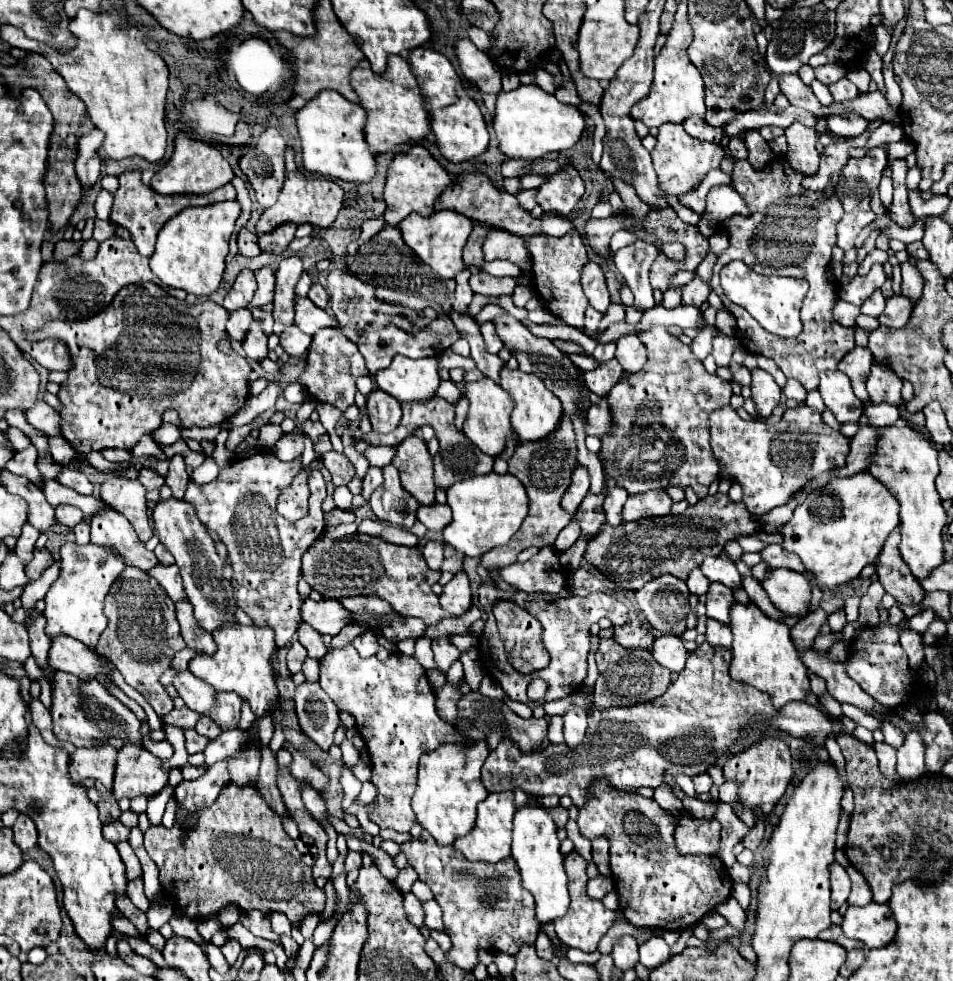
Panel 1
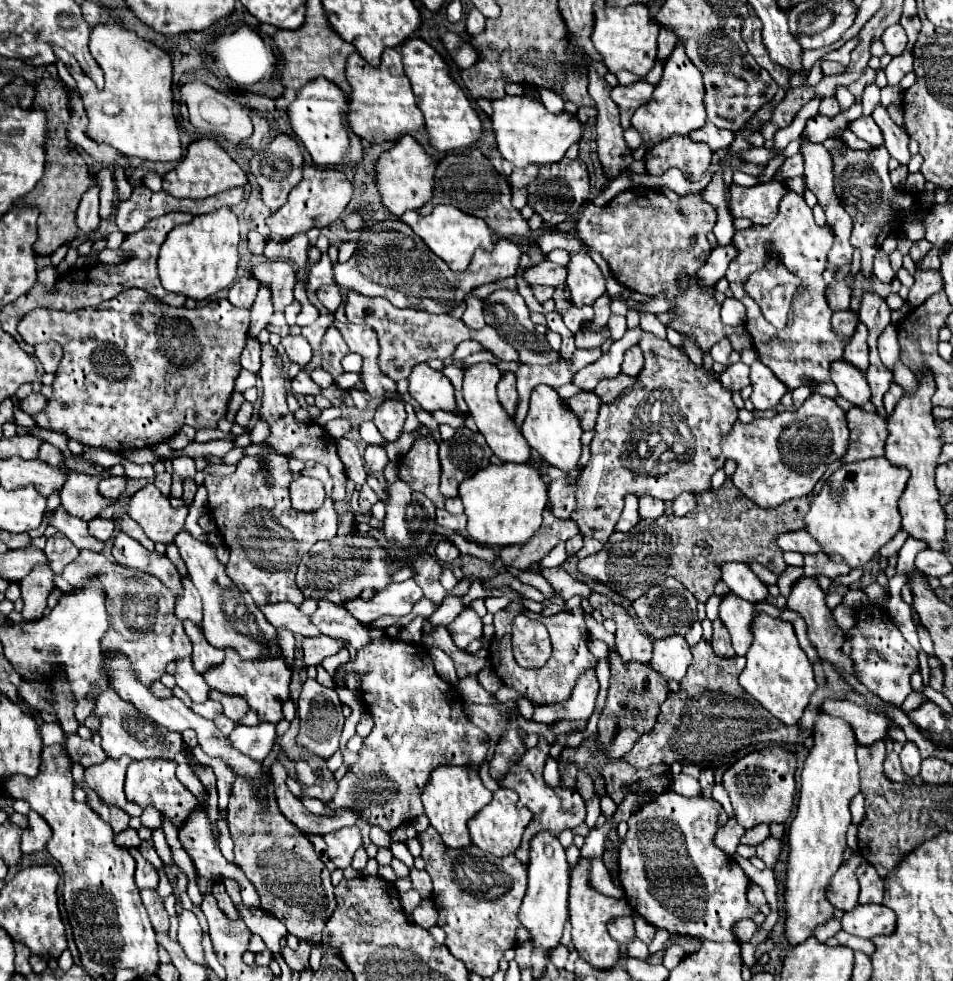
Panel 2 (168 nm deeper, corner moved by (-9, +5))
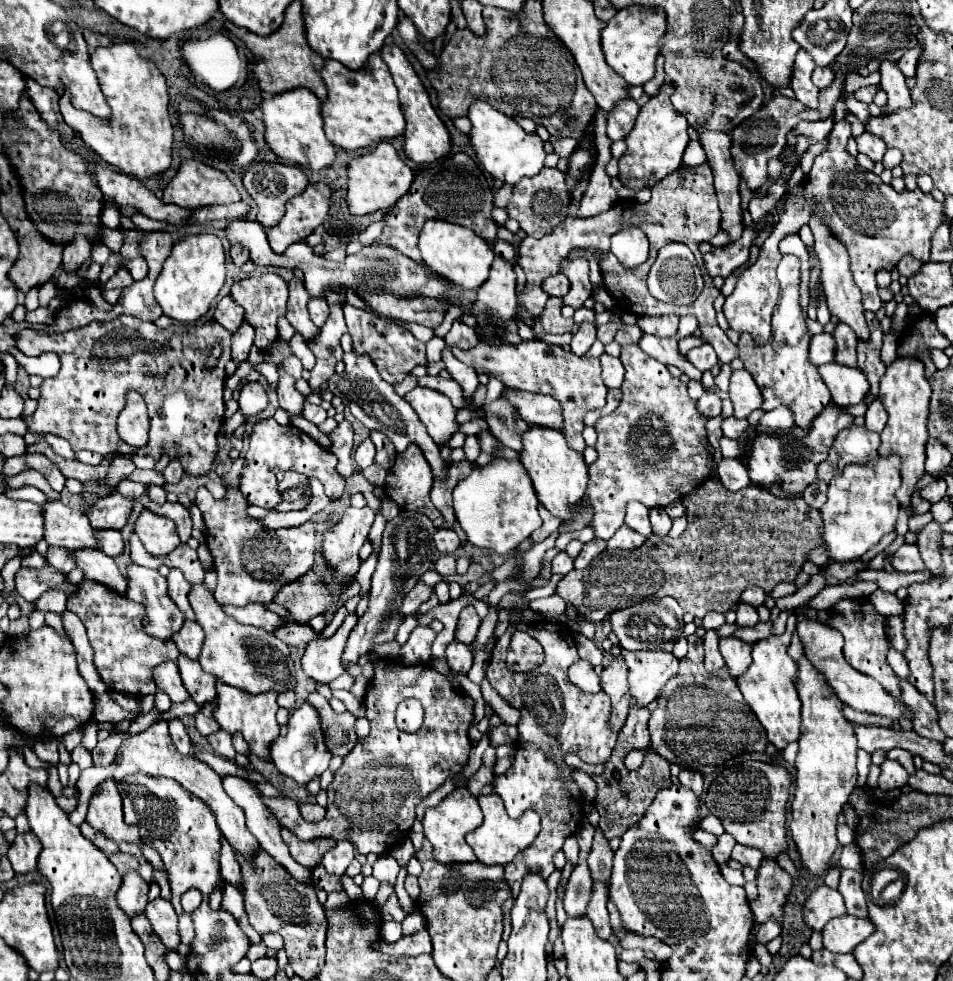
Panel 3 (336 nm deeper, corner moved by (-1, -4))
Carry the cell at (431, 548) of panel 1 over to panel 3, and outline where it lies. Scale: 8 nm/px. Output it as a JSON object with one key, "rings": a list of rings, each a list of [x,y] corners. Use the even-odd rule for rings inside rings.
{"rings":[[[439,556],[439,560],[433,564],[433,568],[443,576],[455,574],[455,558],[453,556]]]}

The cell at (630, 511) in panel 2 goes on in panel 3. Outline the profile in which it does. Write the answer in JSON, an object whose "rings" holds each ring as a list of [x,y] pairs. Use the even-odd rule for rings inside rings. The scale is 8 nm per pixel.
{"rings":[[[625,524],[615,532],[615,536],[611,540],[607,540],[607,548],[609,550],[615,550],[615,548],[621,548],[621,550],[635,550],[639,546],[643,546],[647,542],[645,536],[639,536],[637,532],[631,532],[631,528],[627,528]]]}

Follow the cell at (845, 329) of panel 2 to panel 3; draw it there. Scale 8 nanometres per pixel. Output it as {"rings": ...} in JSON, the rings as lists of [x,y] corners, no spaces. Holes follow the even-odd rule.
{"rings":[[[817,334],[811,338],[809,362],[819,366],[835,360],[835,340],[831,334]]]}

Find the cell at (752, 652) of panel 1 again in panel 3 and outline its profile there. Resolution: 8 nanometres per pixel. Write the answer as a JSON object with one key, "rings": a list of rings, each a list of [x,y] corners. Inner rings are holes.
{"rings":[[[789,618],[787,632],[783,636],[769,636],[753,646],[753,664],[747,670],[747,676],[739,680],[739,690],[745,702],[751,706],[753,714],[759,718],[767,732],[767,740],[777,748],[783,750],[789,742],[799,740],[799,724],[801,724],[801,704],[795,688],[797,664],[787,654],[791,632],[795,630],[795,618]]]}

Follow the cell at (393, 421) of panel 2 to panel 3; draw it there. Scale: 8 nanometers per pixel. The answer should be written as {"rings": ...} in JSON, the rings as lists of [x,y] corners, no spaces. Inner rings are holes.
{"rings":[[[371,432],[371,440],[377,448],[377,454],[375,454],[375,464],[379,464],[381,468],[385,470],[391,470],[391,464],[395,462],[395,456],[397,456],[397,450],[395,446],[387,440],[387,436],[383,436],[381,432]]]}

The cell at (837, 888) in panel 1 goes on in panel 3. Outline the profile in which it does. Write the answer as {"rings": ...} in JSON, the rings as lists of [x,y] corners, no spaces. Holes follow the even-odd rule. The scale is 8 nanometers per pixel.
{"rings":[[[825,884],[813,890],[803,904],[803,920],[813,930],[821,930],[831,918],[843,914],[845,914],[845,904],[841,894]]]}

